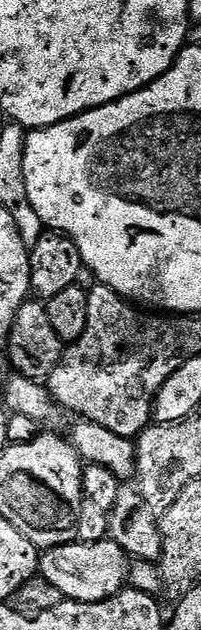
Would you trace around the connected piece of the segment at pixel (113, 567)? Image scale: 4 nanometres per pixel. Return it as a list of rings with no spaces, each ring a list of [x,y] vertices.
[[[103,540],[101,542],[70,542],[66,546],[53,546],[45,551],[40,558],[41,577],[48,580],[48,584],[60,588],[63,599],[72,602],[103,602],[113,594],[118,594],[128,582],[128,555],[115,542]]]

